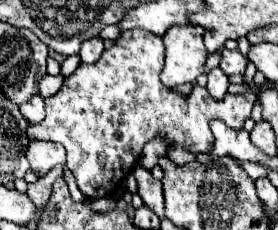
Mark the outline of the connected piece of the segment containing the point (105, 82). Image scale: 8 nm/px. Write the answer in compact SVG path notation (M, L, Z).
M140 28L124 32L116 44L106 50L98 62L80 64L74 74L64 78L64 86L58 94L46 98L46 118L40 124L30 124L26 130L28 140L52 140L60 142L66 148L66 166L74 174L80 192L88 198L104 198L114 194L126 178L126 172L134 168L140 160L144 144L154 138L158 132L166 132L168 140L174 144L182 144L190 148L194 154L206 152L214 144L214 136L210 132L210 120L218 118L228 128L240 130L244 121L250 117L253 104L257 99L252 90L246 94L227 93L222 100L214 100L206 88L198 86L192 90L190 98L174 92L160 84L160 70L164 66L164 44L162 38L152 32L144 32Z

